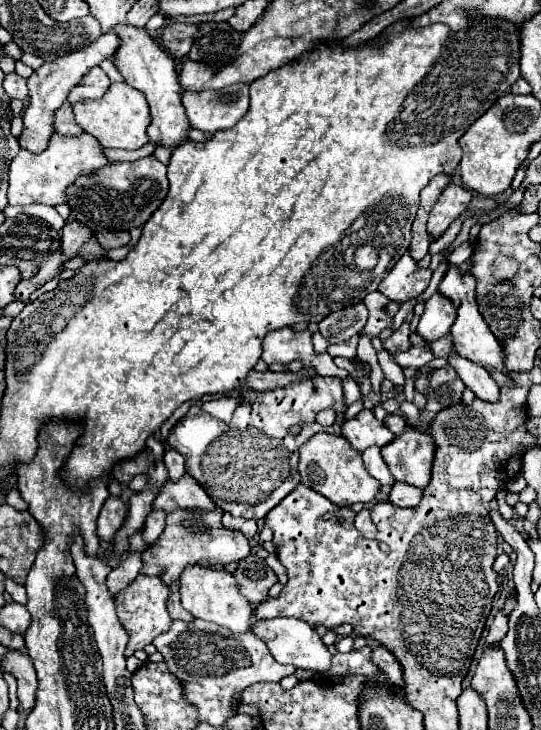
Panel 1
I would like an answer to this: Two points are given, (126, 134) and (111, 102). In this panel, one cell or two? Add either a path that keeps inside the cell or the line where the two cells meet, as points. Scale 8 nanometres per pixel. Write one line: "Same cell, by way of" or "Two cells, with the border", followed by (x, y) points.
Same cell, by way of (122, 117)

